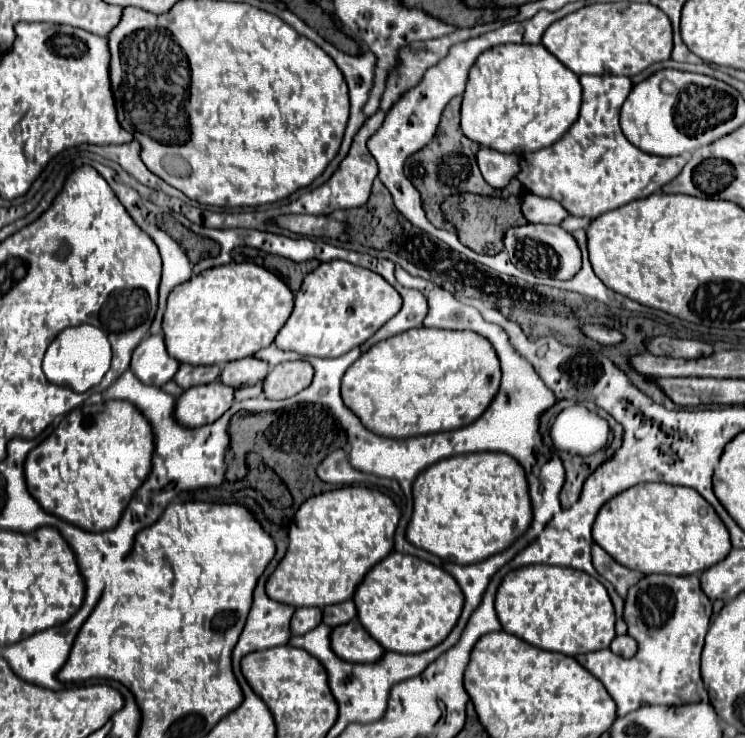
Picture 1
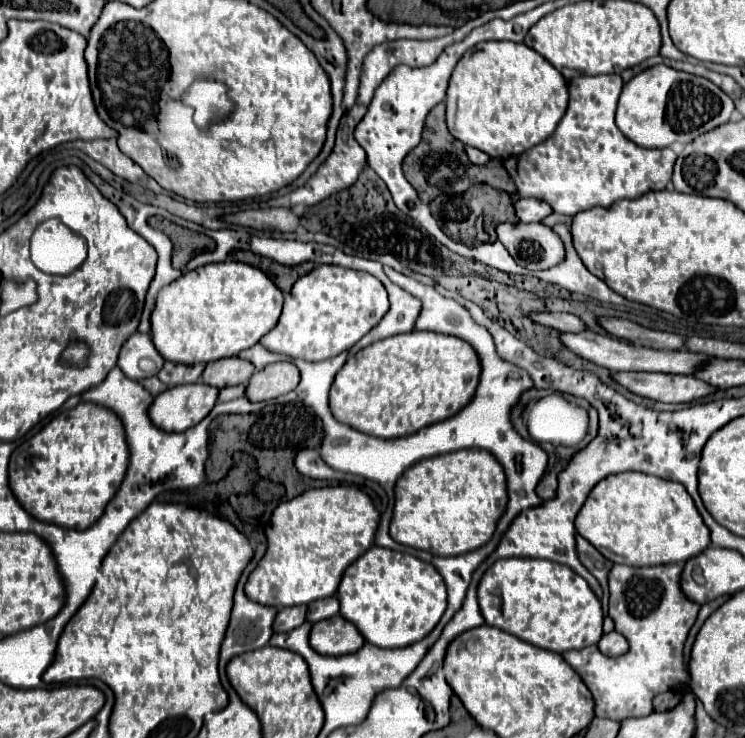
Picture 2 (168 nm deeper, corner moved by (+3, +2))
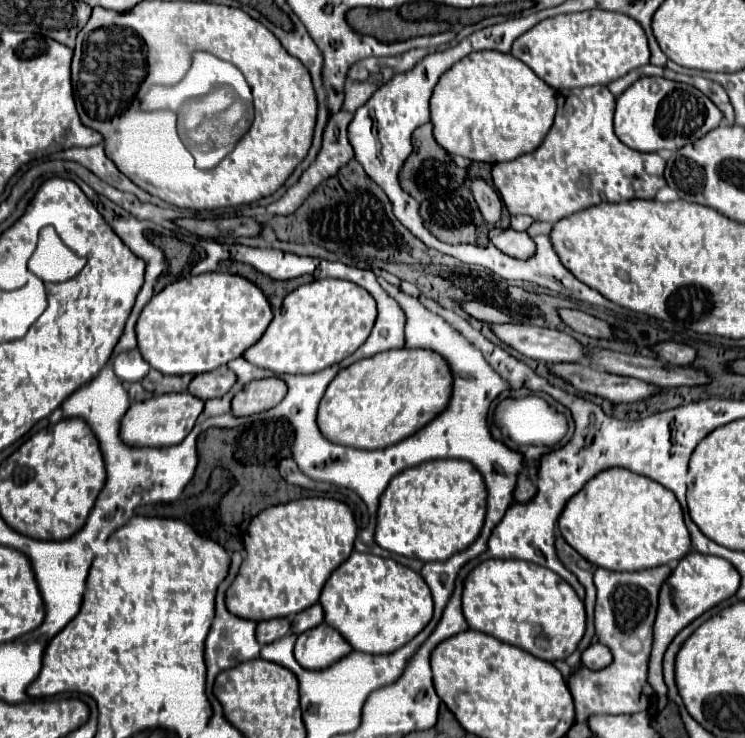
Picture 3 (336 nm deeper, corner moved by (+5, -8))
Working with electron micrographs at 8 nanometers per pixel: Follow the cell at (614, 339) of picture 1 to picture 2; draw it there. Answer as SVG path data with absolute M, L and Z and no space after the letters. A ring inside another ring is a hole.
M529 313L527 315L533 323L557 329L557 331L583 331L585 325L579 317L571 313Z

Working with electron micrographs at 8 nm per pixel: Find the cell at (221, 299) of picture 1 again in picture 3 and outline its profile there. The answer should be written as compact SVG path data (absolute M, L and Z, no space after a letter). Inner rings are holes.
M231 273L189 275L157 293L141 311L137 341L143 359L167 375L199 375L241 357L267 331L273 319L263 291Z

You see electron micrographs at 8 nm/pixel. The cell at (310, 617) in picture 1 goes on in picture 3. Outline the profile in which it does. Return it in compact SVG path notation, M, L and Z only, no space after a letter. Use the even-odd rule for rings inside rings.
M287 617L269 619L269 621L257 625L257 641L261 645L267 645L267 643L273 643L273 641L285 637L289 631L291 631L291 621Z

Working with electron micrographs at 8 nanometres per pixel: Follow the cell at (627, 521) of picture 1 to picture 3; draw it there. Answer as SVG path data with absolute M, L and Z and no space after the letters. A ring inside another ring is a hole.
M621 467L603 471L569 499L559 531L587 561L611 571L643 571L681 561L691 551L691 537L677 497L653 479Z

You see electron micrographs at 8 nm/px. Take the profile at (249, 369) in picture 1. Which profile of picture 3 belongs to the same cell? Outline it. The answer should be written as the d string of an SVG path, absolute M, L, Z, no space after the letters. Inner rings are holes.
M227 365L217 367L215 371L193 377L193 381L189 383L189 393L197 395L203 401L213 399L213 397L223 397L225 393L229 393L235 381L237 381L237 375Z

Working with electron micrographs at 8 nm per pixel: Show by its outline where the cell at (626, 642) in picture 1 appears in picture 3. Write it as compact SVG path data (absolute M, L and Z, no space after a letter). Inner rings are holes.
M593 643L591 647L587 647L583 651L581 661L587 669L605 669L613 661L613 655L611 655L611 649L607 645Z

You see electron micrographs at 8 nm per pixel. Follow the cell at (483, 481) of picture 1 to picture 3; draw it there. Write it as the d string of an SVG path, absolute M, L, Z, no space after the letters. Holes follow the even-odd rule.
M441 459L405 469L391 479L381 495L375 541L397 555L427 561L447 561L471 547L487 517L487 485L469 461Z

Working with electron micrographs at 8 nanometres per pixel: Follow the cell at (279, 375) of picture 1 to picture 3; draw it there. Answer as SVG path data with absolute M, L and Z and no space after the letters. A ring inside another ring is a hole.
M279 377L269 379L255 379L249 385L245 385L231 403L231 413L235 417L241 415L253 415L267 411L281 403L281 399L287 395L287 385Z

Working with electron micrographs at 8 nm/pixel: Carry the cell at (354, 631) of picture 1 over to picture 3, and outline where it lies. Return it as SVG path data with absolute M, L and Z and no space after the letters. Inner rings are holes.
M327 623L301 633L295 643L295 659L305 669L325 669L347 657L351 651L353 647L343 639L343 635Z

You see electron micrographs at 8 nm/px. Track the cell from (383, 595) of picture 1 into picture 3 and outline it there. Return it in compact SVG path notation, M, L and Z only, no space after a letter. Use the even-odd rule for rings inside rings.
M357 553L341 565L321 593L325 623L337 627L355 651L385 655L401 649L421 633L433 617L433 597L425 579L413 569L369 553Z

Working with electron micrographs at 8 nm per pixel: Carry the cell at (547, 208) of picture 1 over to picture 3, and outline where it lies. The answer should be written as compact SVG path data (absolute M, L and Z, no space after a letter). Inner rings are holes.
M515 215L515 217L511 217L511 227L513 227L515 231L527 231L533 221L535 221L535 219L529 217L529 215Z

